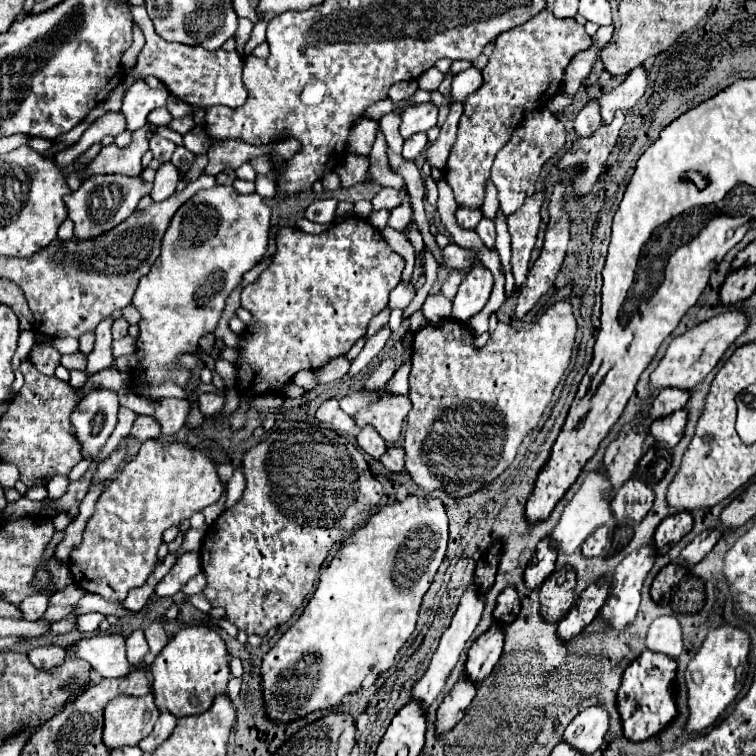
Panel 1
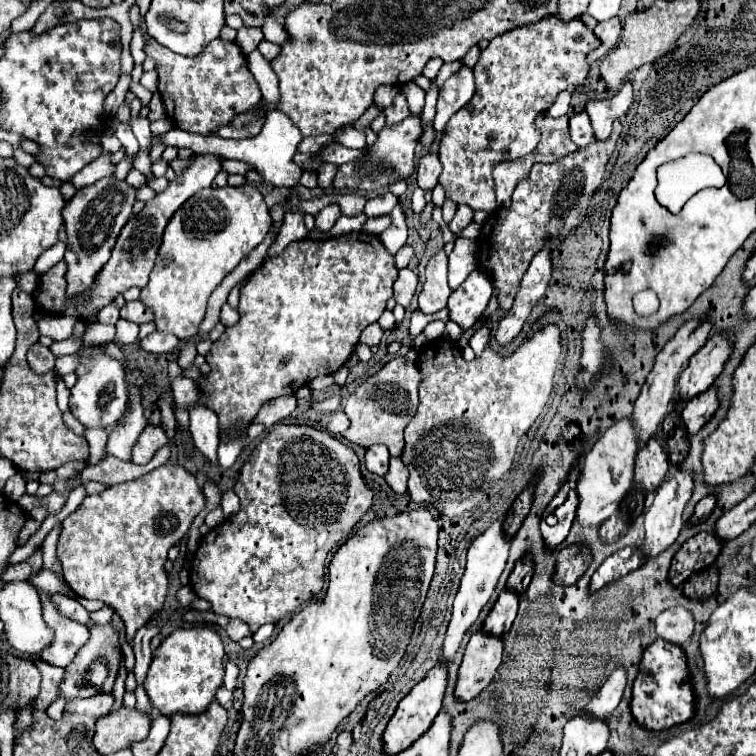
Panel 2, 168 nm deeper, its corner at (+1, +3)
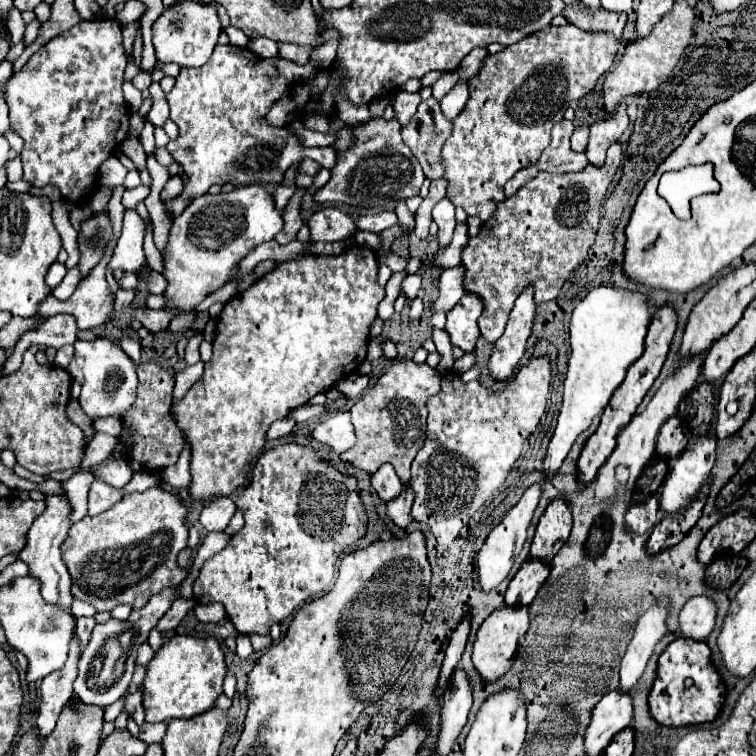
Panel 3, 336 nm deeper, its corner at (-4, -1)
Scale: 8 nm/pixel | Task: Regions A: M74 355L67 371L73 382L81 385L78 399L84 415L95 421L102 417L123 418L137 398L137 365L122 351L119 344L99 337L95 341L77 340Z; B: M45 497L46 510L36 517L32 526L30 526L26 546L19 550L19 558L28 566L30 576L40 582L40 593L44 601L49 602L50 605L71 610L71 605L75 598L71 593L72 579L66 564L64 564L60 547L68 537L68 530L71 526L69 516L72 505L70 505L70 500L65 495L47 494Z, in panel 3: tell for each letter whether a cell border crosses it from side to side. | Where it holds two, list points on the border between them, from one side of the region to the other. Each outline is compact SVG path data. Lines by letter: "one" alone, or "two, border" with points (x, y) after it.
A: one
B: one

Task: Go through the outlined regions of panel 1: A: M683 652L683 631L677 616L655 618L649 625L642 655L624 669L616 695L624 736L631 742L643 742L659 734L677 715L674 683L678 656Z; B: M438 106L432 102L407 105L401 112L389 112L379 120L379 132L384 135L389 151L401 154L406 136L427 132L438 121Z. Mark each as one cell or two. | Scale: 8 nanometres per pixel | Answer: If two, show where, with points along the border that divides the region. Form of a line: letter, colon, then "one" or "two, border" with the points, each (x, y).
A: two, border (644, 648), (658, 654), (669, 655), (675, 659)
B: two, border (400, 112), (401, 121), (398, 129), (405, 136)

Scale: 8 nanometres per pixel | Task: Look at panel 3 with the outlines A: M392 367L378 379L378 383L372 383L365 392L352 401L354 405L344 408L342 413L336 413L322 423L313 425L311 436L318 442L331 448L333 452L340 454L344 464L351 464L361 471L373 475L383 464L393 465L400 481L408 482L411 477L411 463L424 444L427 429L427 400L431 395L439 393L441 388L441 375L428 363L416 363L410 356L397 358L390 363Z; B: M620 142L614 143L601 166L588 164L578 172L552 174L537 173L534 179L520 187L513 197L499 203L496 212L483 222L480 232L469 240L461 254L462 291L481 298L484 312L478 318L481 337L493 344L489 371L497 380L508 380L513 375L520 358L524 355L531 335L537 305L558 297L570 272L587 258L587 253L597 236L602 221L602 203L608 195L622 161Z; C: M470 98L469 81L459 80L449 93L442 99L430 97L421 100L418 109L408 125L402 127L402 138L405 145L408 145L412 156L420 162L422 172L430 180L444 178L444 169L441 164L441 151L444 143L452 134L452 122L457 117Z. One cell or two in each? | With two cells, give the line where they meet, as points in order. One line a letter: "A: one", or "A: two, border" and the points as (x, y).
A: two, border (347, 408), (354, 430), (354, 441), (349, 448), (340, 454)
B: two, border (537, 304), (533, 297), (533, 288), (530, 284), (513, 302), (504, 330), (492, 343)
C: two, border (438, 99), (441, 112), (450, 121)

